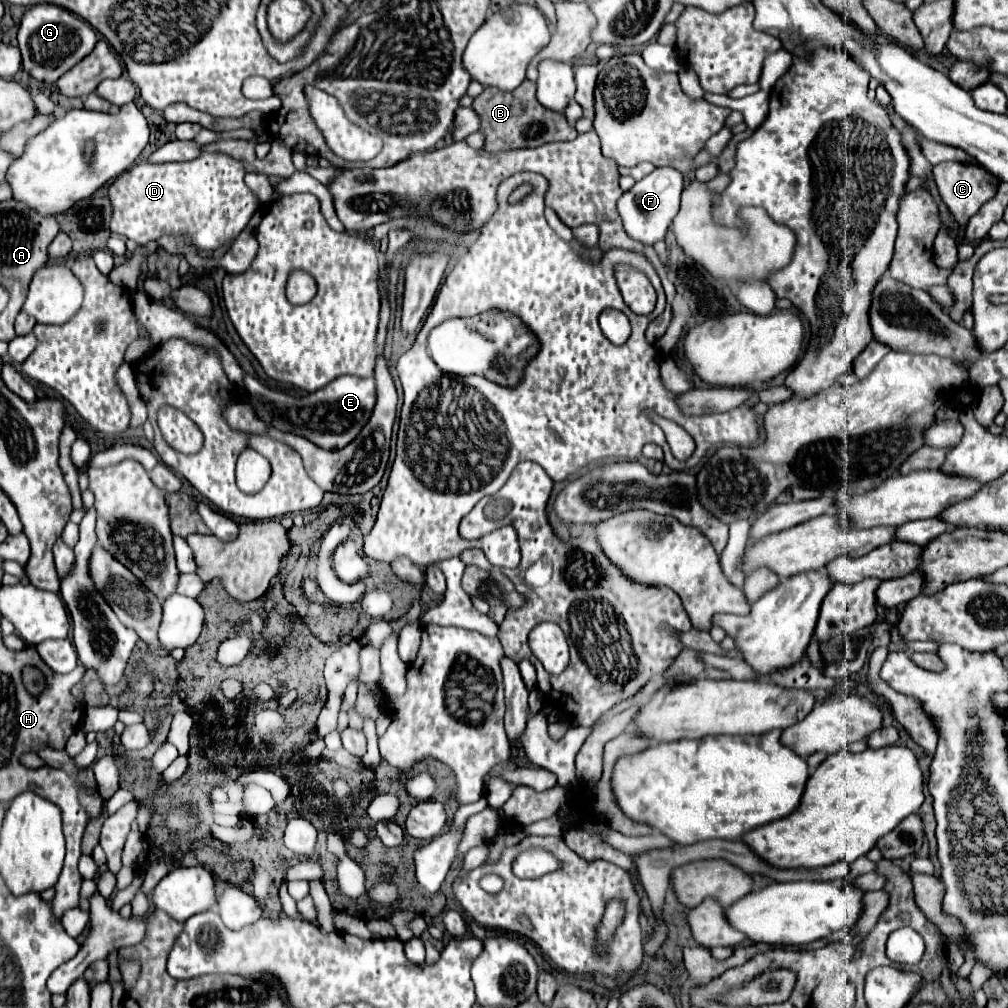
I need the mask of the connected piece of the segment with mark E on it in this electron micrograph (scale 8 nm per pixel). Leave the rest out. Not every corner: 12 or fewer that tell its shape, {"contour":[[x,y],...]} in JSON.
{"contour":[[372,377],[310,395],[244,387],[264,423],[322,449],[346,447],[376,403]]}

